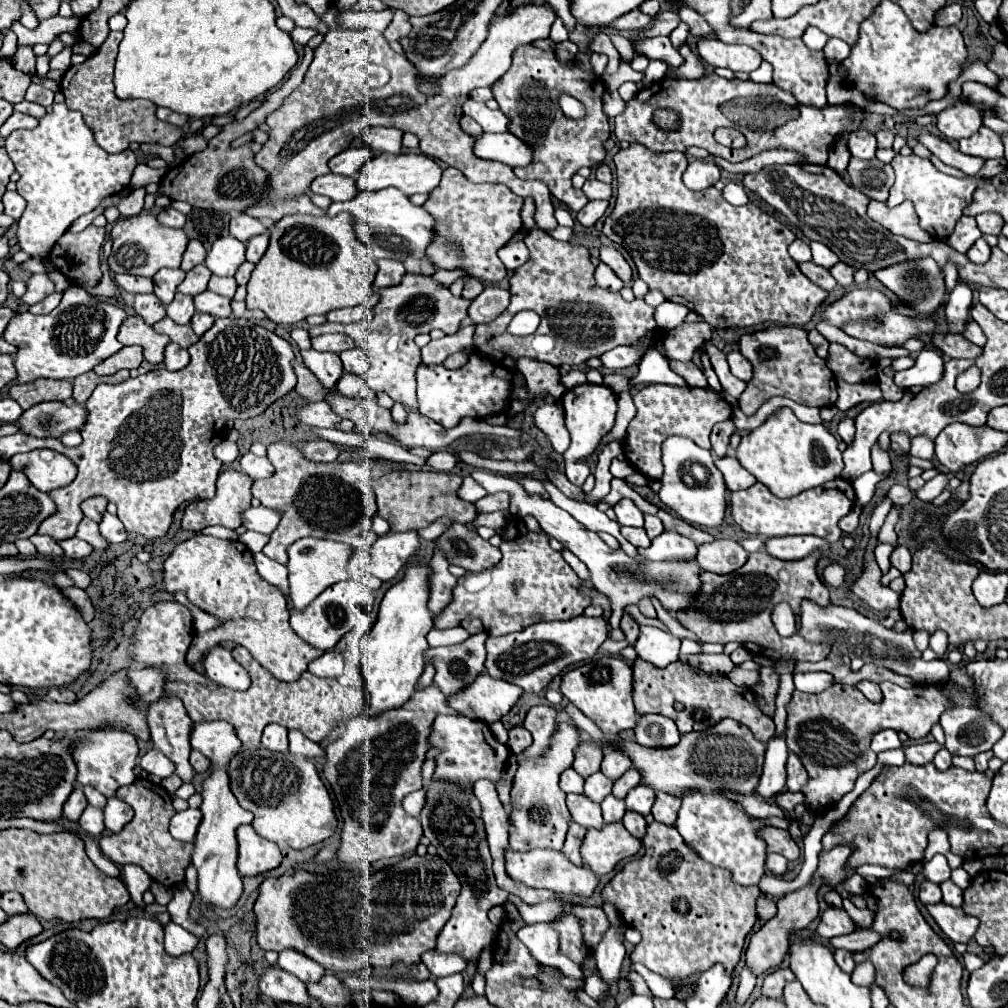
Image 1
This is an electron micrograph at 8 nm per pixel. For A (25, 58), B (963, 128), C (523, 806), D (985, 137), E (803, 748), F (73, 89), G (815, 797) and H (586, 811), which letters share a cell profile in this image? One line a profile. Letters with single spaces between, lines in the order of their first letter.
A
B
C
D
E G
F
H

